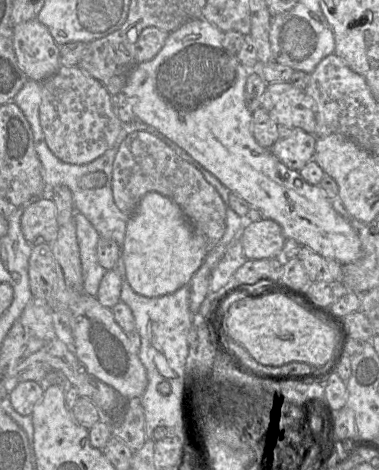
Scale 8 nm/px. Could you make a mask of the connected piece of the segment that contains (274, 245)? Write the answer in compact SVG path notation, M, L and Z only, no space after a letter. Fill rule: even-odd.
M270 219L252 222L240 237L244 254L249 260L277 258L286 241L280 225Z

